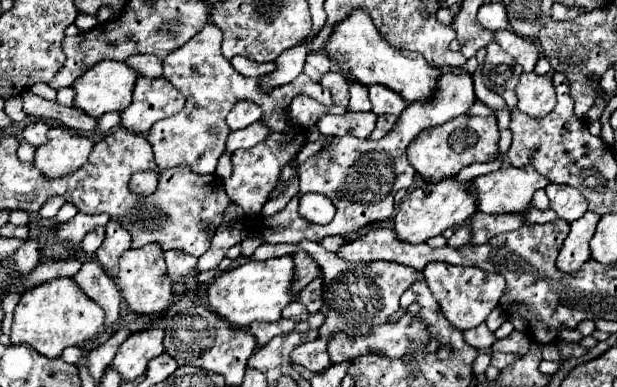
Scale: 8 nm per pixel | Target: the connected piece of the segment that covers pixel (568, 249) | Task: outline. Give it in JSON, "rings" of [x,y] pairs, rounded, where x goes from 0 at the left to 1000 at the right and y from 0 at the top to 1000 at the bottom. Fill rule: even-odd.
{"rings":[[[950,548],[943,563],[924,579],[924,605],[904,656],[901,687],[911,703],[934,703],[950,672],[956,672],[956,620],[966,599],[972,558]]]}

